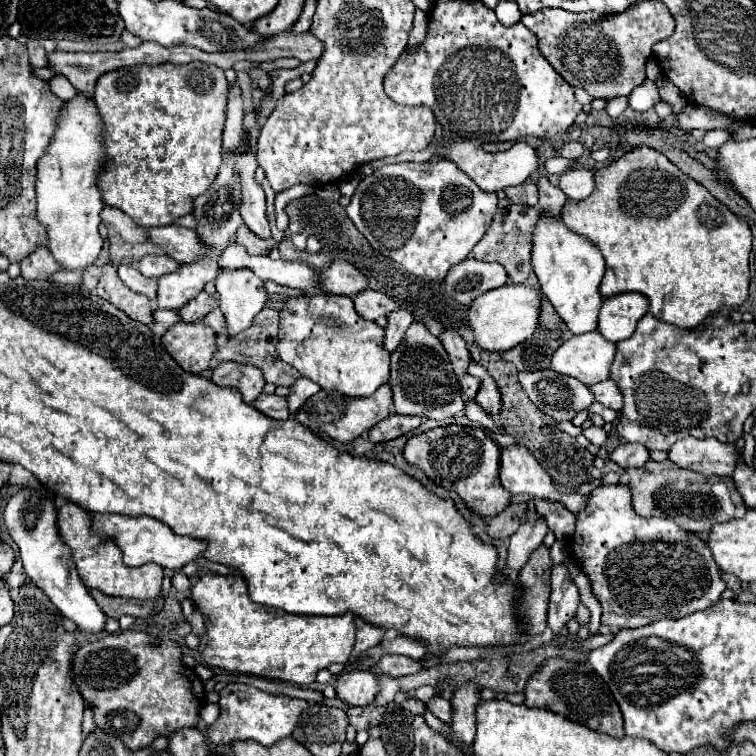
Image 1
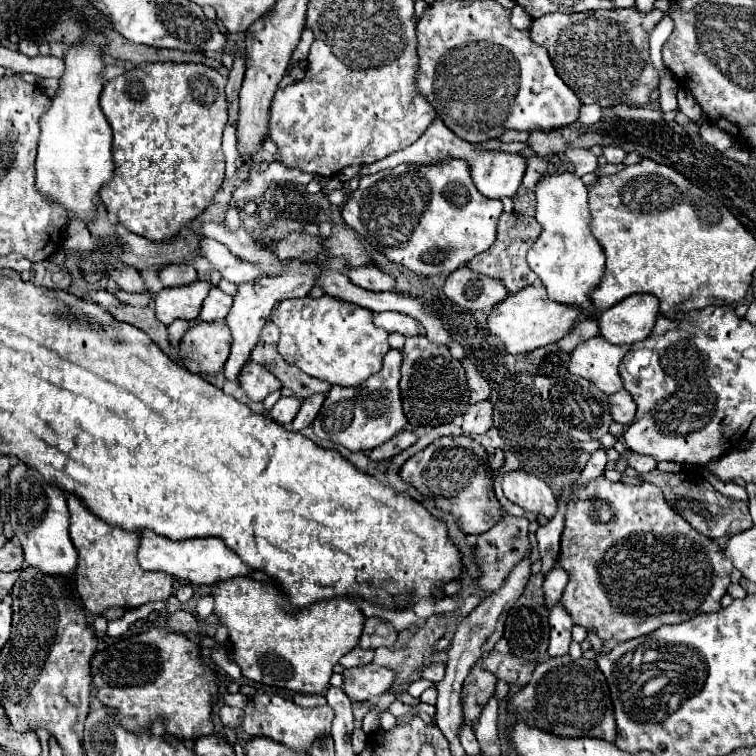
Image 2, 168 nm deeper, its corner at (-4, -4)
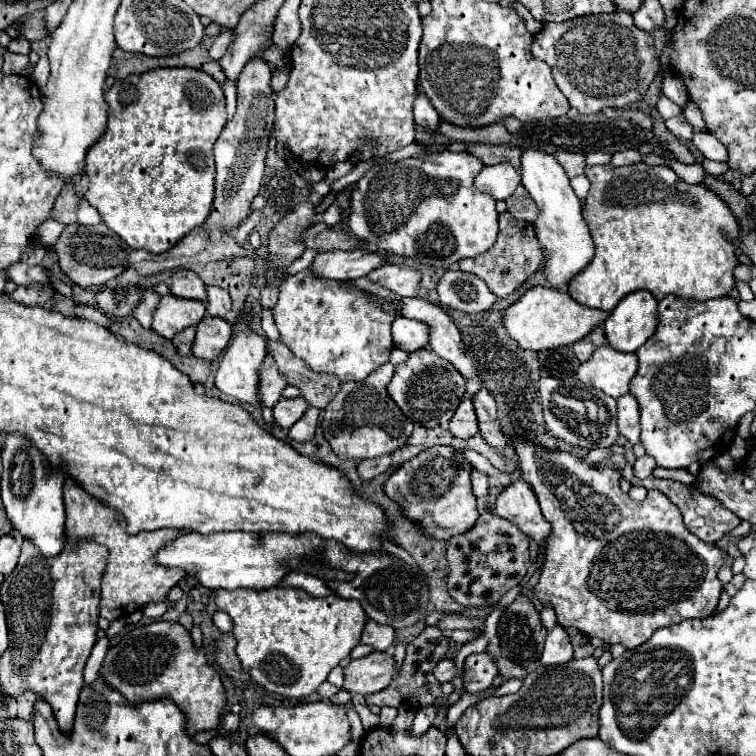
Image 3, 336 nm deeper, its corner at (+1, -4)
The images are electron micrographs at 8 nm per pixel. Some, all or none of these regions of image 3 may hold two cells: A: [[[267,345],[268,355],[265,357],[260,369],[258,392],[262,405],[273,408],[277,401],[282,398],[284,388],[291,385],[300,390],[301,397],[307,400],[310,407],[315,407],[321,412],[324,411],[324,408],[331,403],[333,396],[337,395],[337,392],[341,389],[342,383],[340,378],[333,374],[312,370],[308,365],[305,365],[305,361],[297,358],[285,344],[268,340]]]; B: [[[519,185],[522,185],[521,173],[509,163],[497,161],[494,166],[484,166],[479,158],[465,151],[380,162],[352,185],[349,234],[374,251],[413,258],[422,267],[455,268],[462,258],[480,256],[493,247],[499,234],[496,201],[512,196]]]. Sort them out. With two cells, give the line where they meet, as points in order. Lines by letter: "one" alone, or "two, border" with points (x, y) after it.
A: two, border (268, 355), (275, 361), (279, 372), (288, 384)
B: two, border (484, 166), (476, 175), (473, 181), (474, 185), (481, 191), (489, 193), (496, 200)

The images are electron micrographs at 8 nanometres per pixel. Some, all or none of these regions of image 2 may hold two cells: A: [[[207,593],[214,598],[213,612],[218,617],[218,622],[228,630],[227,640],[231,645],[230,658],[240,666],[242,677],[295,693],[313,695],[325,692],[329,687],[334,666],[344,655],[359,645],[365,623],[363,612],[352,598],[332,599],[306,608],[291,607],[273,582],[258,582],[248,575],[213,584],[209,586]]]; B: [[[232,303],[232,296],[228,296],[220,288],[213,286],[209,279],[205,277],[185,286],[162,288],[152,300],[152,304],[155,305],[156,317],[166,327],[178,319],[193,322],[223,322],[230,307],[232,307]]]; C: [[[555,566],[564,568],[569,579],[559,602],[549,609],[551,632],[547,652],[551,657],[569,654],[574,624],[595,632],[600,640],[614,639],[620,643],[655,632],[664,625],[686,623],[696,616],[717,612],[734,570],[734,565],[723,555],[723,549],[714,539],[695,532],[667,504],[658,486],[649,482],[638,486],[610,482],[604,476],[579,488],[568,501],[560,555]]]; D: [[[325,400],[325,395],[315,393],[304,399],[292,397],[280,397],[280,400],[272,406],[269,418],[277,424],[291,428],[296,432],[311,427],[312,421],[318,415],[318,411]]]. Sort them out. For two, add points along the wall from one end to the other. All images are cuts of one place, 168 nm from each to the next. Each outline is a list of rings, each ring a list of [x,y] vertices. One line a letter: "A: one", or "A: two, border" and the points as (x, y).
A: one
B: two, border (212, 285), (201, 303), (195, 317), (196, 321)
C: two, border (559, 602), (569, 613), (574, 623)
D: two, border (301, 399), (300, 405), (289, 425), (290, 427)

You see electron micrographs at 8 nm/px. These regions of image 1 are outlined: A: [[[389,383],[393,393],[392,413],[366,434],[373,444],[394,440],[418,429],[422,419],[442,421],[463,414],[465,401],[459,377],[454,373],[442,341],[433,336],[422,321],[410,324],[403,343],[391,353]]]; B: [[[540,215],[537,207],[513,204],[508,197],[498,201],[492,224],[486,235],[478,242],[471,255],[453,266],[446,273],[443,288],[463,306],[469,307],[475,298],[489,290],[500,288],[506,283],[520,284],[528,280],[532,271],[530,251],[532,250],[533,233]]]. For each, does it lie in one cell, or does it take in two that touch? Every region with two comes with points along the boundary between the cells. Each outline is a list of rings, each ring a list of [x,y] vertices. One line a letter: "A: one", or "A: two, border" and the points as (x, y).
A: two, border (392, 412), (404, 415), (417, 415), (422, 418)
B: two, border (469, 256), (479, 260), (499, 263), (505, 269), (507, 278), (510, 281)

